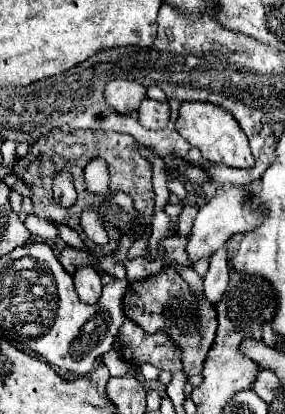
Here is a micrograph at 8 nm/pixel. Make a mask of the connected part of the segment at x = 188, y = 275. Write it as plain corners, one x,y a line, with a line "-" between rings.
170,262
168,266
172,266
172,268
176,268
180,274
182,274
182,278
190,284
190,288
192,288
192,292
196,294
196,296
200,296
202,292
204,292
204,286
202,286
202,278
192,270
192,268
186,268
186,266
178,266
176,262

